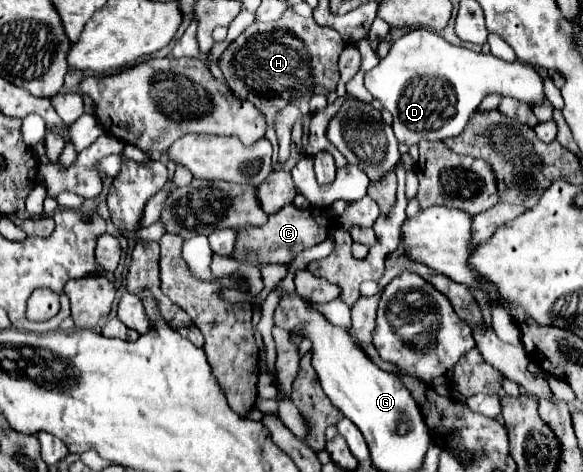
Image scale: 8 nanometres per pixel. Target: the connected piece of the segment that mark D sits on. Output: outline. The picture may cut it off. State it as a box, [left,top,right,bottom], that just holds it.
[364,28,546,146]

